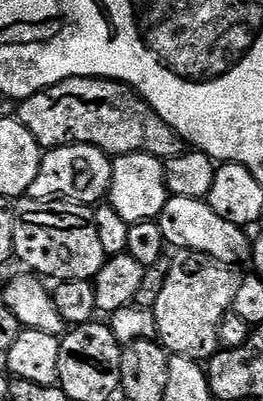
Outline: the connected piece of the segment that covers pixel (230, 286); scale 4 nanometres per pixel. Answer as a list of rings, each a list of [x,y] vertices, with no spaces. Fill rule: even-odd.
[[[178,251],[177,256],[169,264],[169,273],[157,292],[157,301],[151,304],[157,323],[157,340],[165,347],[165,351],[183,358],[191,358],[198,362],[208,362],[219,351],[217,339],[219,326],[223,318],[233,307],[235,290],[237,289],[238,273],[232,267],[218,264],[199,252]]]

